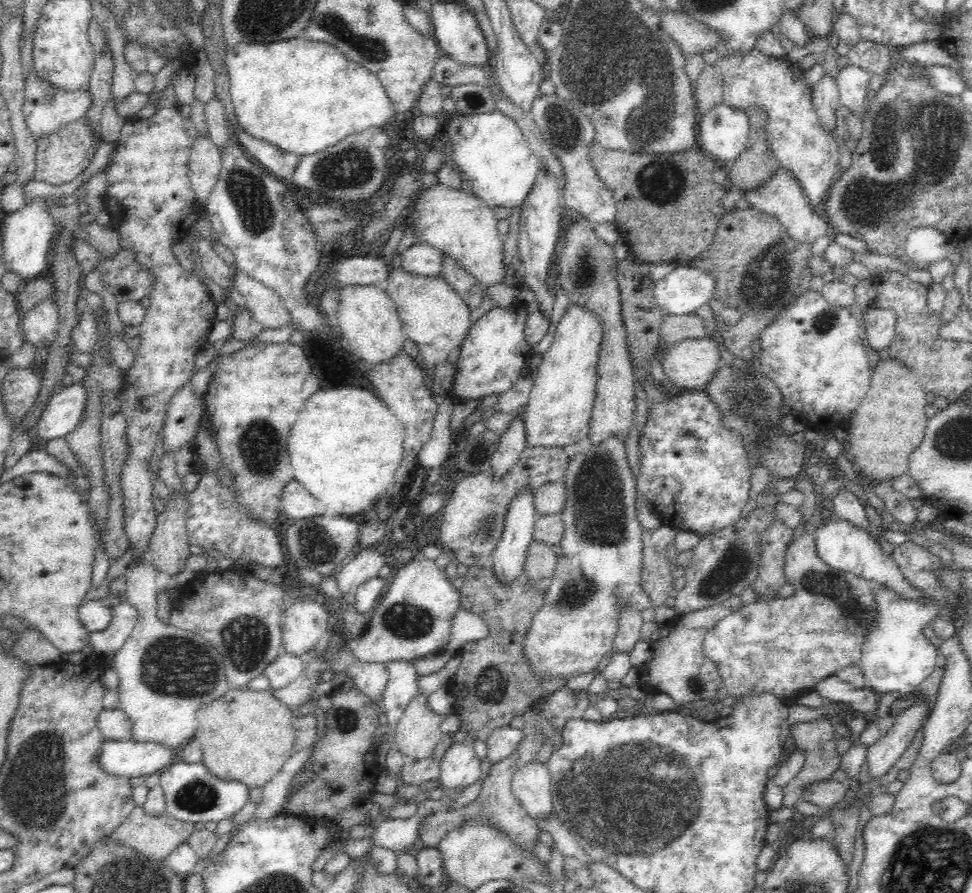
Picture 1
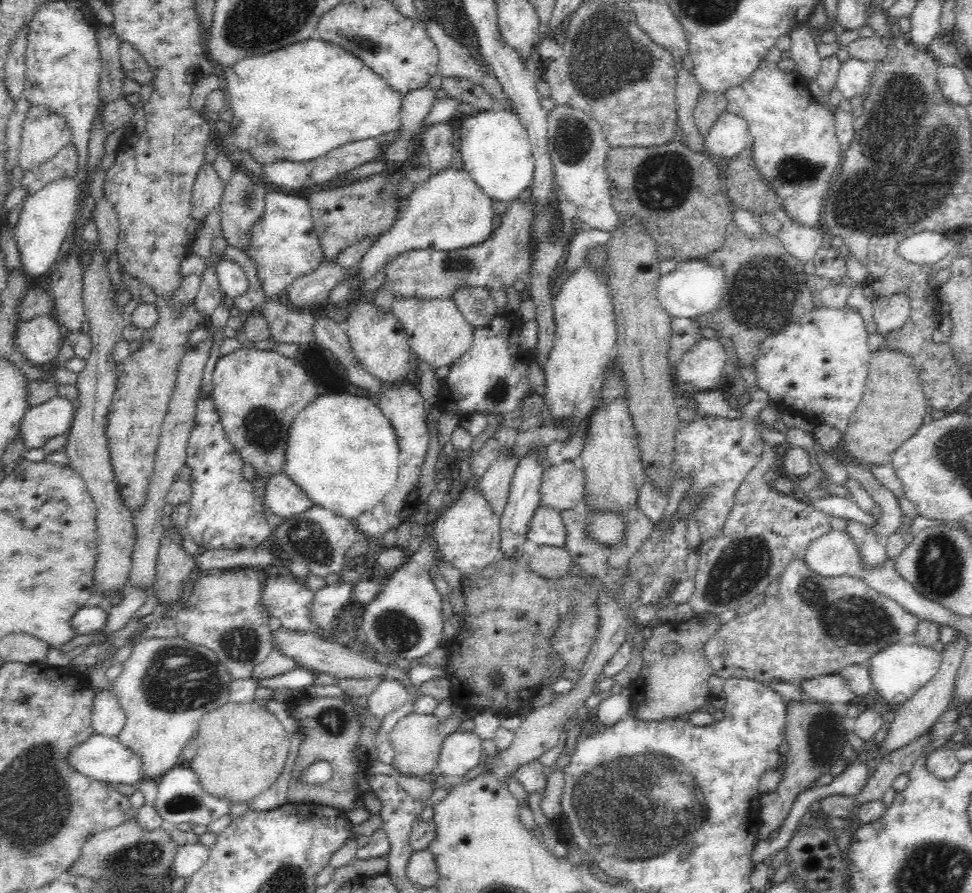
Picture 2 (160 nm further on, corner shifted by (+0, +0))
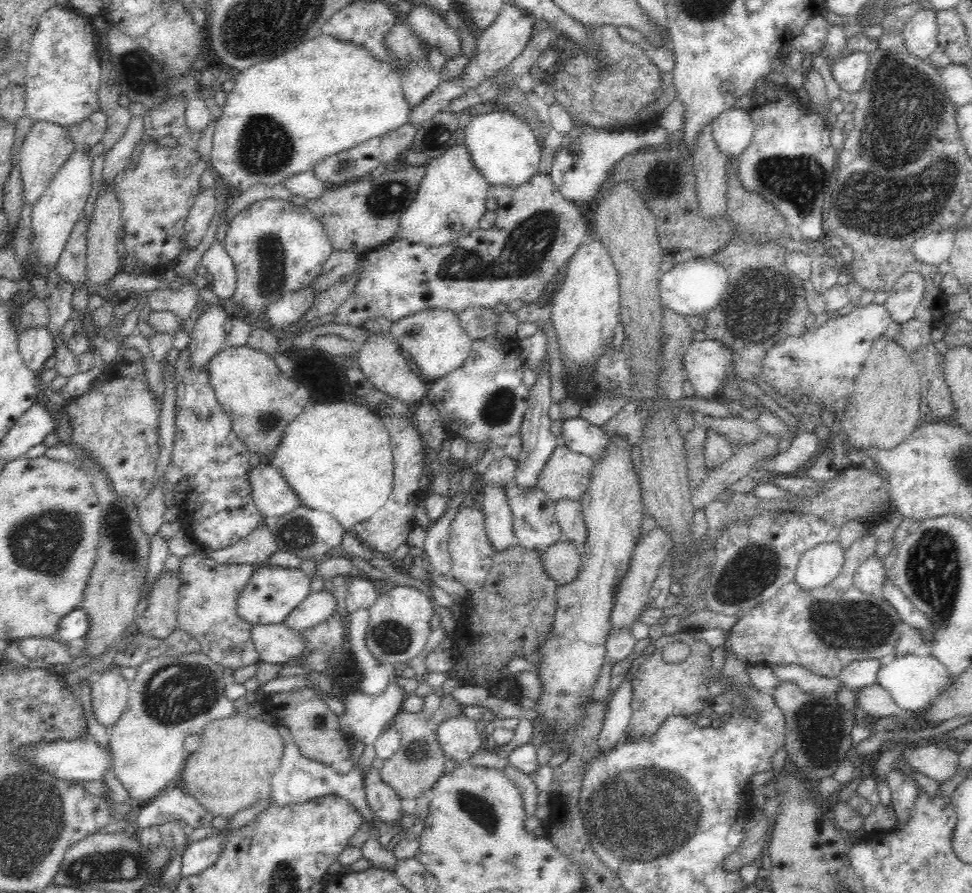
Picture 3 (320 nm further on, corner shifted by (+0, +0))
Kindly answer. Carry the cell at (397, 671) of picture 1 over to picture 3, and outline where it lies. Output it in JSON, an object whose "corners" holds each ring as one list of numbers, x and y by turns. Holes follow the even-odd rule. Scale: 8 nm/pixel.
{"corners":[[393,679,383,694,378,696,368,695,360,691,346,694,342,700,345,706,343,714,338,717,338,729,348,734,350,738,356,738,364,743,364,746,374,744,382,730,386,729,393,718,401,711,402,700,406,693]]}

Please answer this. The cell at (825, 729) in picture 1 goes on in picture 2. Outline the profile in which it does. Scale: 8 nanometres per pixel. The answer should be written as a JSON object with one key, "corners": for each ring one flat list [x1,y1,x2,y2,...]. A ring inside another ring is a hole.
{"corners":[[802,700,786,701,787,723,785,739,789,750,784,754,785,766,783,777,774,791,761,793,760,812,761,821,756,842,769,842,778,832,794,799,800,792,808,789,820,776,829,772,832,765,841,760,842,751,848,744,847,734,851,726,846,716,832,710,831,703]]}

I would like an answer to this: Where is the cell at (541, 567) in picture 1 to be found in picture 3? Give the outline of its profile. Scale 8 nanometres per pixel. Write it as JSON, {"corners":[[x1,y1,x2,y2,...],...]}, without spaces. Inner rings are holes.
{"corners":[[570,540,551,544,541,559,548,576,559,585,571,583,581,569,581,550]]}

